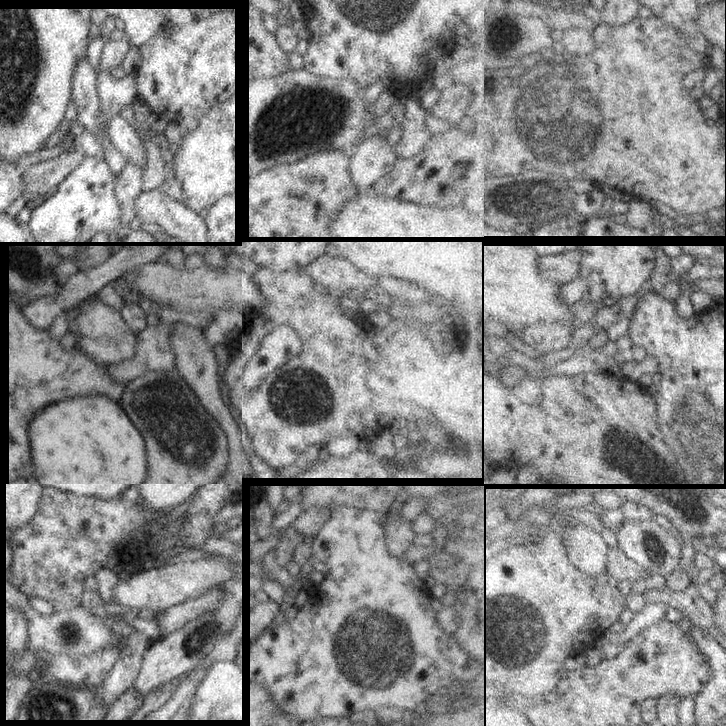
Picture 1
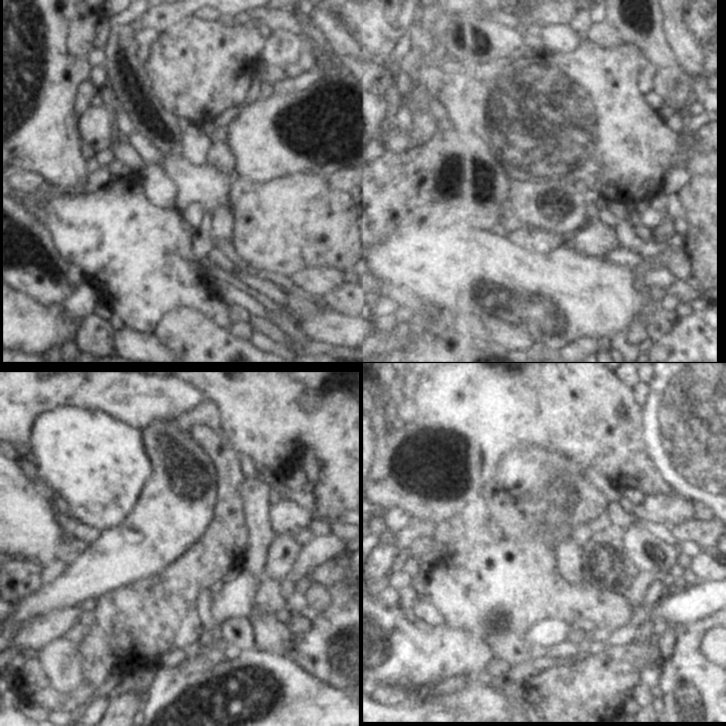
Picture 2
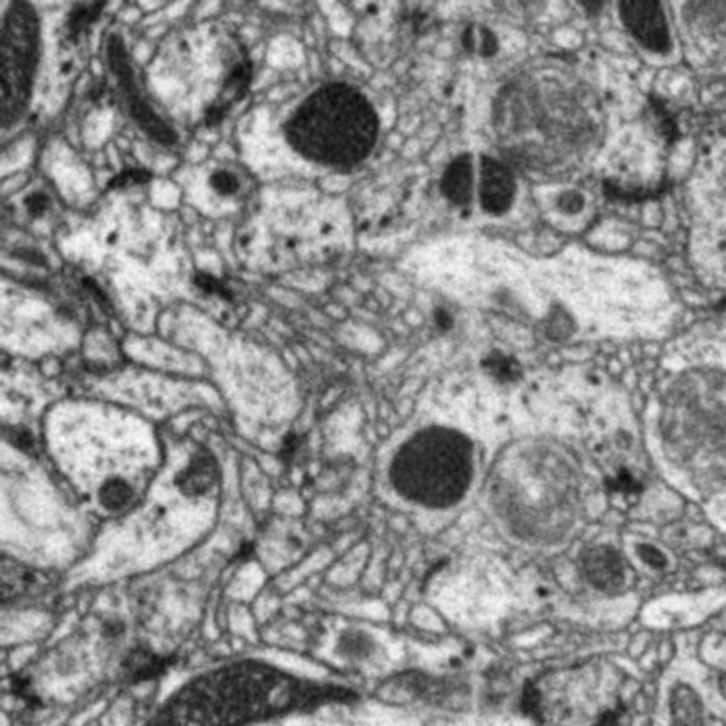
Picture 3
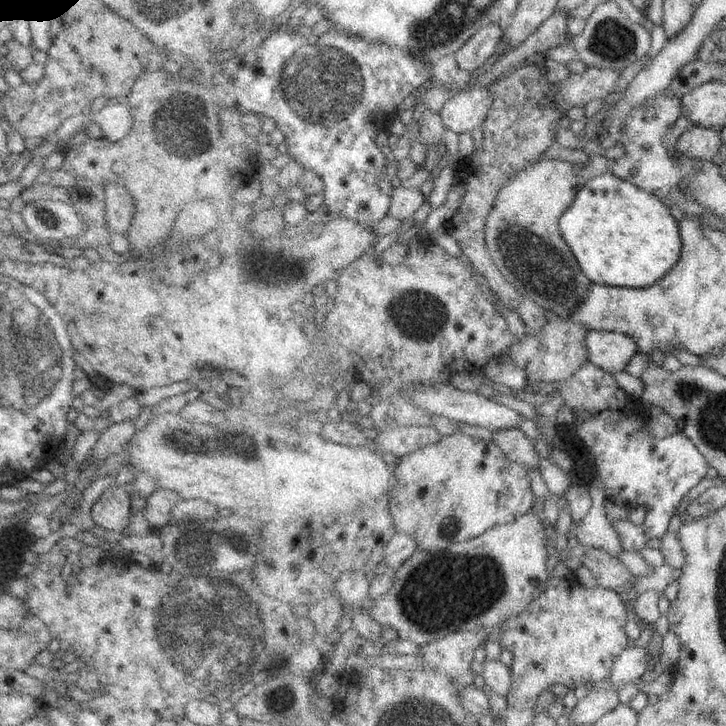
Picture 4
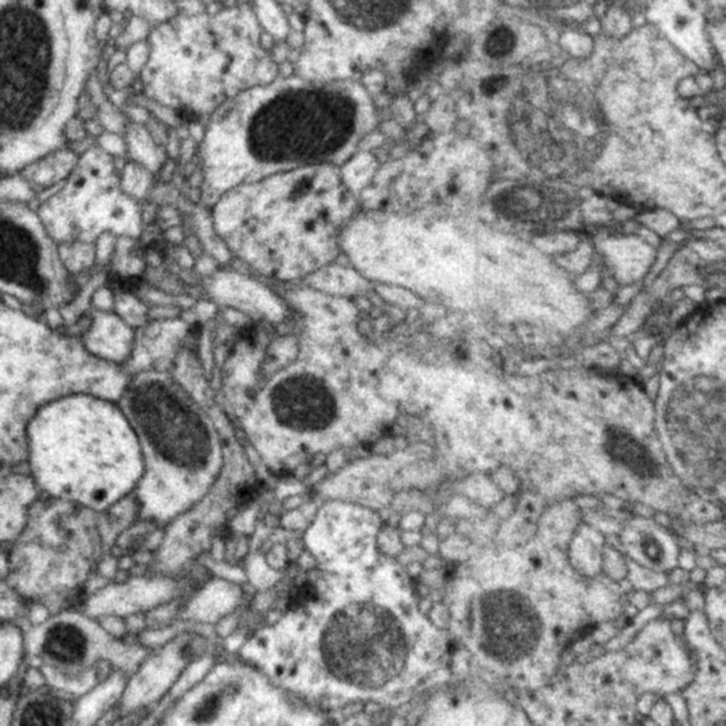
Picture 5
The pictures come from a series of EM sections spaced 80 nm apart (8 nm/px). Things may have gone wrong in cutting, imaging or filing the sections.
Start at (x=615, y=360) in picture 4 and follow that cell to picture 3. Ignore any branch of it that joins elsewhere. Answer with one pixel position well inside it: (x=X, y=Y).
(x=152, y=352)

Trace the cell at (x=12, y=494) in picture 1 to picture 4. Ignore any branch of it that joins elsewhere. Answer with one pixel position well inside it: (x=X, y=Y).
(x=700, y=142)

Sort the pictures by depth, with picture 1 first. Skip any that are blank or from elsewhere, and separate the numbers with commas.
1, 5, 4, 2, 3

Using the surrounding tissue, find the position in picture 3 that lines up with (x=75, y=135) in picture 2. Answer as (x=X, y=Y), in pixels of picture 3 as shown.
(x=73, y=136)

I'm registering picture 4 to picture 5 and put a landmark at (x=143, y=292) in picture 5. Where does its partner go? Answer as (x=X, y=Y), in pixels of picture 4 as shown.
(x=591, y=400)

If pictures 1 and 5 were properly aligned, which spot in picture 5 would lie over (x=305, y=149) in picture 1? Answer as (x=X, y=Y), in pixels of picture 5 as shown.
(x=299, y=154)

